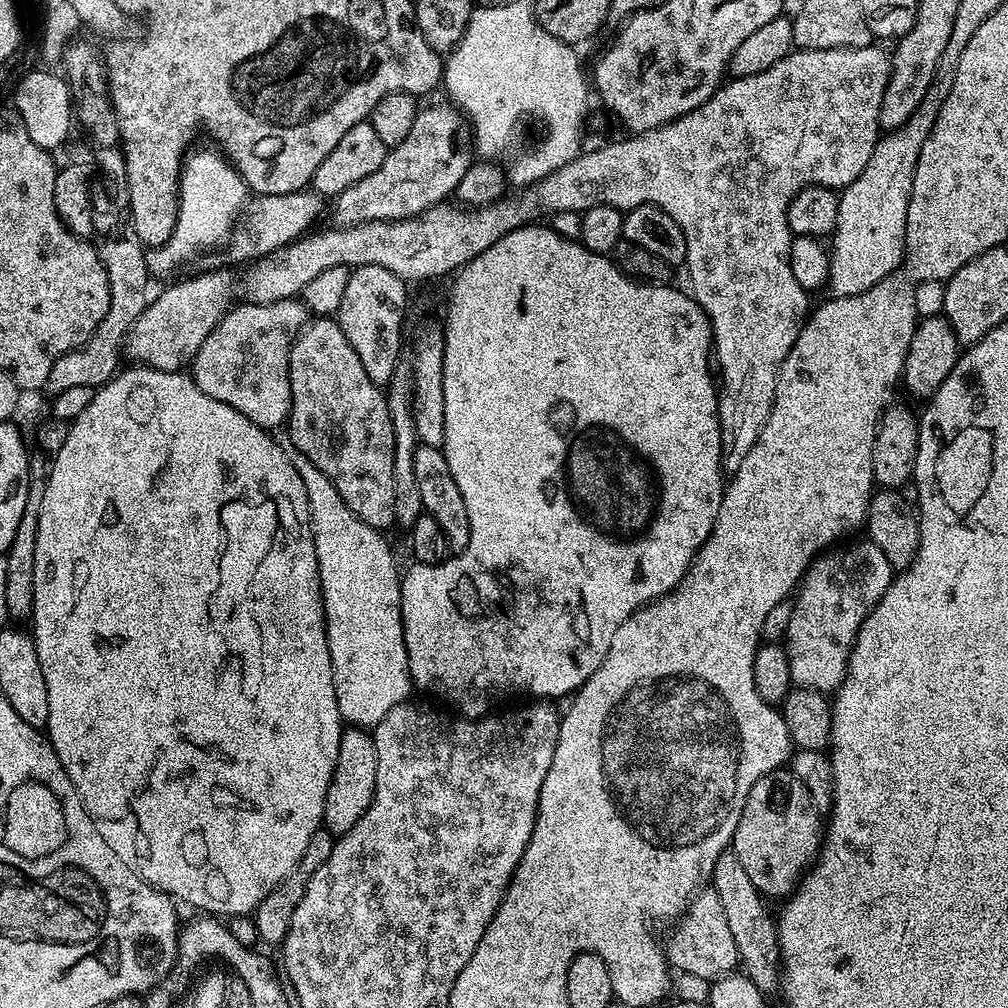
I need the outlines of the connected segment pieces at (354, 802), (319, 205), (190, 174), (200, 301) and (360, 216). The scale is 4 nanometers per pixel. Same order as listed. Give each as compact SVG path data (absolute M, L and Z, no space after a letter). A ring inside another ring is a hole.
M348 726L340 733L338 746L338 762L334 766L334 774L330 778L330 786L326 790L326 806L324 807L323 827L339 838L366 814L374 798L374 786L378 778L378 750L371 731Z
M311 190L290 194L270 194L269 196L253 195L247 201L234 228L234 239L231 241L233 258L251 262L273 252L275 248L300 239L315 225L312 223L319 218L324 204L326 204L325 197Z
M193 151L180 169L180 209L176 229L163 246L148 252L148 270L153 277L170 275L184 252L200 252L203 248L222 243L224 239L227 241L245 207L246 185L243 178L219 151L211 151Z
M220 268L217 272L204 272L201 276L192 276L181 284L172 284L160 297L153 299L148 309L133 322L126 337L126 352L133 356L133 361L143 362L147 367L179 372L191 361L192 357L206 340L206 334L224 317L225 312L233 307L234 276L226 269Z
M451 102L445 104L432 104L429 108L421 107L417 111L414 118L414 126L410 126L410 134L406 134L406 138L402 138L402 142L398 142L389 151L388 157L382 162L382 166L378 170L374 170L374 174L370 174L370 178L362 178L362 182L354 182L354 186L350 186L341 196L335 197L336 204L336 220L337 225L345 224L365 224L368 220L404 220L407 216L418 216L421 212L425 212L428 208L433 208L435 204L447 201L449 197L455 193L458 182L462 182L462 174L466 174L466 170L474 162L474 137L470 131L470 125L462 115L459 108Z

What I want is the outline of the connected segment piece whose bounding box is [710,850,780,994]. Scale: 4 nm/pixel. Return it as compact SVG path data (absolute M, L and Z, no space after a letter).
M730 850L720 853L711 870L710 879L712 879L710 880L711 887L721 899L730 934L733 935L735 948L739 952L738 962L741 969L758 986L760 992L770 994L770 991L775 987L777 989L780 984L780 959L775 919L766 910L763 895L747 877L742 862L738 861L738 856Z

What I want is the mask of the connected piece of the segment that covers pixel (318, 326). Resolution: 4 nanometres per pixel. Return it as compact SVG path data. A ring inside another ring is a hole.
M312 318L302 327L292 341L288 359L288 377L292 395L292 412L286 421L286 429L292 435L291 447L318 466L330 482L334 482L342 500L370 527L388 530L393 524L384 520L388 516L388 500L396 500L396 492L360 492L356 480L352 480L352 452L356 448L380 448L388 464L398 464L394 442L394 426L388 409L388 397L381 385L373 382L362 366L354 346L342 334L339 323L332 318ZM344 464L344 468L340 468Z

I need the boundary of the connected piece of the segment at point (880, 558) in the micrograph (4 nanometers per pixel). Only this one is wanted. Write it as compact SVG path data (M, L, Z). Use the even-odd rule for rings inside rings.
M861 538L853 544L843 544L829 547L809 563L794 592L793 613L790 614L786 633L786 651L793 685L825 694L835 693L843 682L848 669L848 658L852 653L852 643L856 640L860 623L868 617L868 611L890 587L894 575L893 566L886 554L882 554L882 550L878 550L872 540Z

